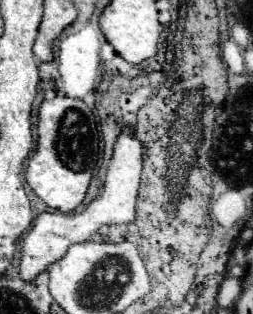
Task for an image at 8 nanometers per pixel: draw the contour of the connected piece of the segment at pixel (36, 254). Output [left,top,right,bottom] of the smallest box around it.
[20,126,144,282]

